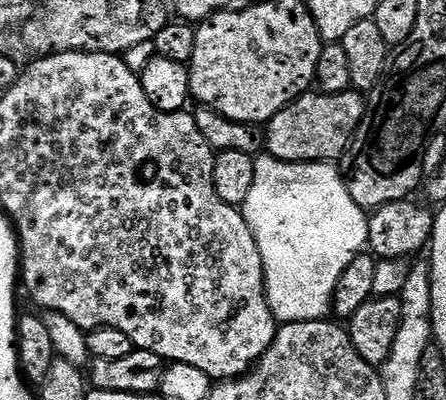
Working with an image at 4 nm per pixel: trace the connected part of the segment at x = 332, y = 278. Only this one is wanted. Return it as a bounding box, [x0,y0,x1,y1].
[243,153,368,324]

